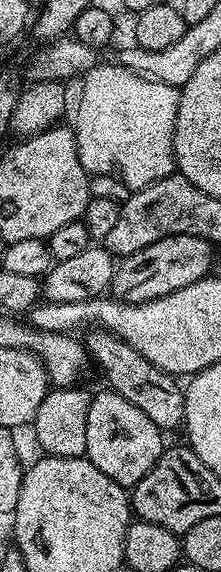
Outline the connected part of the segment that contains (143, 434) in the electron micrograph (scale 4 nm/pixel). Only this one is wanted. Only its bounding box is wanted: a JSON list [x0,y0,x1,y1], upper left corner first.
[86,390,166,489]

